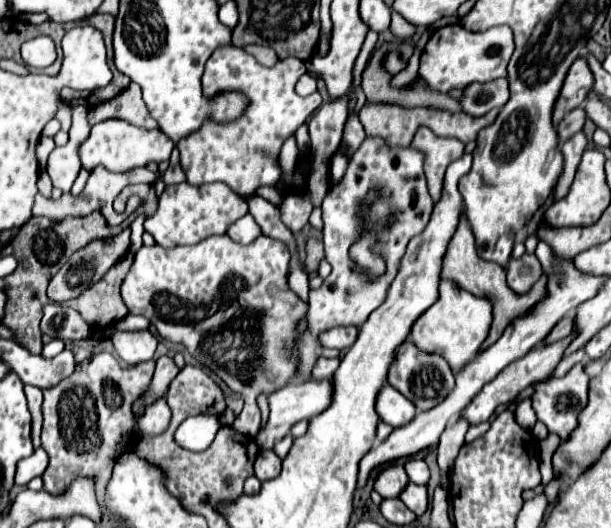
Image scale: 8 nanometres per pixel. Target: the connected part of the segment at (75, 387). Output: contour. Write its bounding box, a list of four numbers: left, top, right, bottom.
[41,354,171,506]

